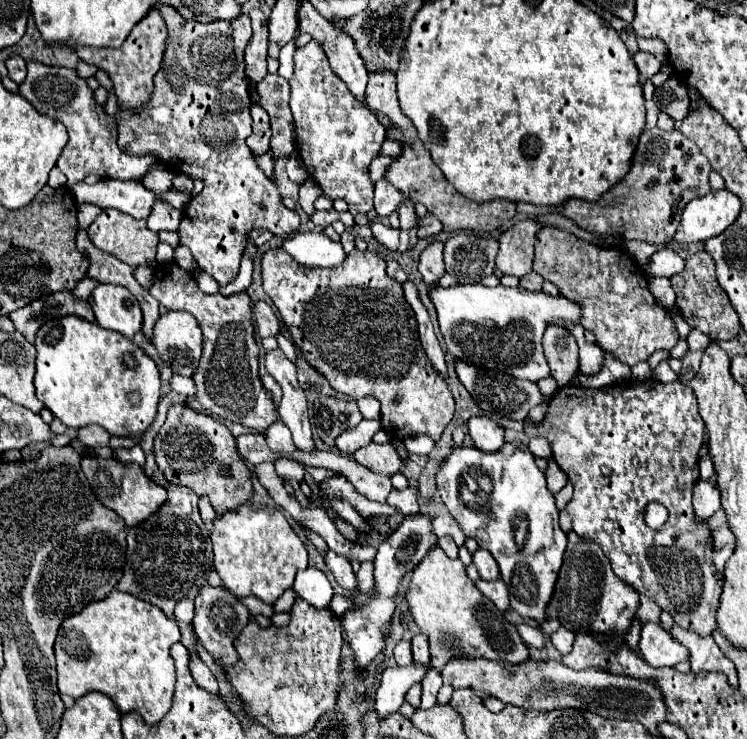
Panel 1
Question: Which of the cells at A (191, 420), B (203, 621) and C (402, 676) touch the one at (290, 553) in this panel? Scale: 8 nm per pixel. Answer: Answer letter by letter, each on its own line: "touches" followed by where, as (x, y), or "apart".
A: touches (232, 508)
B: touches (231, 591)
C: apart

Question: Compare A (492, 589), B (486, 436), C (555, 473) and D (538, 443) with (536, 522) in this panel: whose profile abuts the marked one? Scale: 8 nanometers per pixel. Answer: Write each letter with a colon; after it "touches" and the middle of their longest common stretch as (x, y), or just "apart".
A: touches (507, 591)
B: touches (489, 452)
C: touches (546, 484)
D: touches (529, 451)

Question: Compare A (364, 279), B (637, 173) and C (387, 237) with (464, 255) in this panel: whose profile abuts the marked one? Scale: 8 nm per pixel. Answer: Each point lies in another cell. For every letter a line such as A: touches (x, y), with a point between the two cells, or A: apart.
A: apart
B: apart
C: apart

